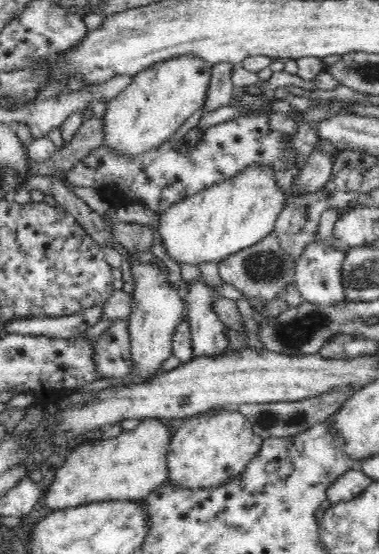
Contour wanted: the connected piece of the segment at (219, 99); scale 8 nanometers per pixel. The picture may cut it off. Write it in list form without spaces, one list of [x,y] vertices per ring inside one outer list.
[[[218,63],[212,67],[211,80],[204,106],[206,111],[215,111],[221,106],[232,105],[236,86],[232,81],[232,63]]]

